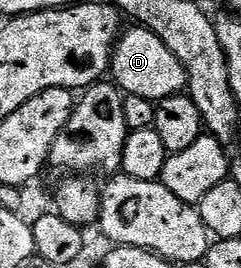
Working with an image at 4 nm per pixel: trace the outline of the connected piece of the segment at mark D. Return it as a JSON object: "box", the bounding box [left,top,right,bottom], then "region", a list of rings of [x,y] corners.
{"box":[112,26,186,102],"region":[[[130,26],[127,32],[125,29],[119,35],[112,57],[112,80],[125,95],[155,102],[186,92],[186,71],[180,66],[176,54],[164,46],[160,37],[141,26]]]}

